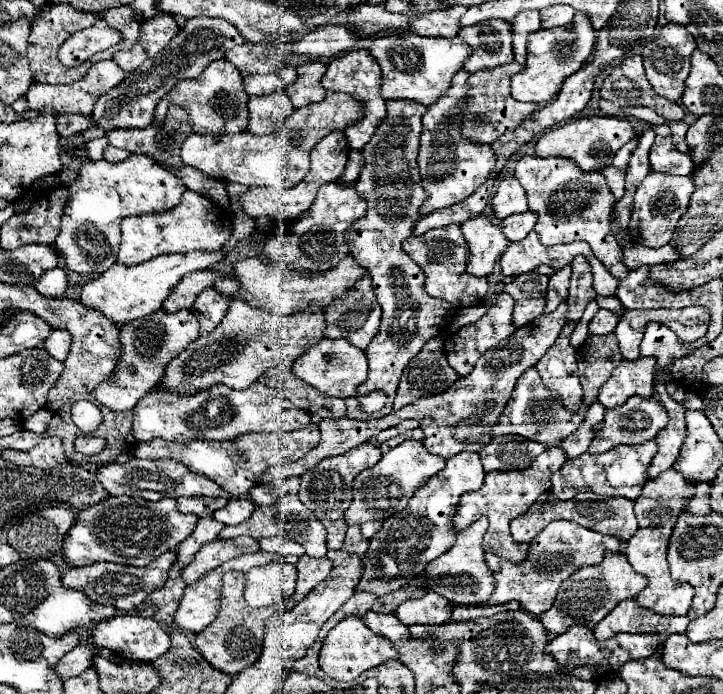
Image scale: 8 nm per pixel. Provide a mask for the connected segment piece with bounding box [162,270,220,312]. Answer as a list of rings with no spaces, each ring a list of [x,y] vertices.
[[[198,270],[198,272],[186,274],[172,288],[172,292],[164,300],[162,308],[166,312],[178,312],[182,308],[192,308],[192,304],[200,296],[200,292],[204,292],[210,286],[214,286],[214,282],[218,280],[218,276],[220,276],[220,272],[214,272],[214,270]]]

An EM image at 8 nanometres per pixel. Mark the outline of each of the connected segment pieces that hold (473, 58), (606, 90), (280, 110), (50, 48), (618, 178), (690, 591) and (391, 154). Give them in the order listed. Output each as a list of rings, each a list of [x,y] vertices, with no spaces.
[[[504,20],[480,22],[480,24],[474,24],[474,26],[460,28],[458,36],[472,48],[472,54],[464,64],[464,70],[470,72],[470,74],[474,74],[478,70],[484,70],[484,68],[490,70],[490,68],[496,68],[496,66],[502,66],[502,64],[508,64],[508,62],[514,60],[514,56],[512,56],[512,26],[510,26],[510,22],[504,22]]]
[[[624,56],[622,64],[614,68],[614,72],[604,78],[602,90],[600,90],[604,100],[618,102],[620,106],[648,106],[654,108],[656,114],[664,116],[666,120],[682,120],[684,108],[668,102],[662,96],[656,96],[652,90],[640,56]]]
[[[284,90],[272,92],[266,96],[254,96],[248,100],[248,110],[250,110],[250,122],[248,122],[248,132],[250,134],[268,134],[296,110]]]
[[[48,4],[48,6],[44,6],[42,14],[40,14],[40,20],[34,20],[32,32],[30,32],[30,38],[28,38],[28,62],[30,62],[32,78],[36,82],[48,82],[48,84],[72,84],[76,80],[82,80],[86,76],[86,72],[90,70],[92,64],[96,64],[98,60],[110,58],[116,50],[120,50],[120,46],[116,46],[116,48],[110,48],[106,52],[100,52],[100,54],[92,56],[88,62],[84,62],[82,66],[78,66],[78,68],[66,68],[66,66],[62,66],[62,62],[58,60],[58,48],[60,48],[60,44],[68,36],[72,36],[74,32],[92,26],[96,20],[98,20],[96,14],[92,14],[92,12],[80,12],[80,10],[72,8],[70,4],[62,4],[62,6],[60,4]]]
[[[636,128],[636,140],[630,140],[628,144],[624,144],[624,148],[620,148],[620,152],[616,152],[612,164],[608,168],[604,168],[604,172],[602,172],[606,176],[608,188],[612,190],[616,200],[620,200],[620,196],[624,196],[624,176],[626,176],[628,160],[630,160],[630,154],[634,152],[634,148],[638,146],[638,140],[642,134],[644,134],[644,130]]]
[[[668,468],[668,470],[660,472],[656,480],[646,482],[642,488],[642,494],[634,502],[638,530],[626,542],[626,558],[638,574],[644,574],[650,580],[648,588],[644,588],[644,592],[640,592],[636,596],[636,602],[644,608],[658,612],[658,614],[684,616],[694,598],[694,588],[690,584],[672,580],[670,570],[668,570],[668,560],[666,560],[666,550],[668,550],[668,540],[670,540],[672,528],[674,528],[678,516],[682,514],[686,500],[692,498],[694,492],[696,490],[694,490],[692,482],[684,480],[684,476],[680,476],[680,472],[676,472],[674,468]]]
[[[388,100],[386,108],[388,116],[380,122],[372,140],[362,148],[366,164],[356,182],[356,192],[366,200],[368,212],[348,230],[350,254],[372,276],[376,300],[382,308],[380,332],[366,350],[370,364],[368,380],[358,388],[356,396],[346,398],[348,418],[356,420],[382,418],[392,412],[392,404],[386,404],[380,412],[366,414],[360,410],[360,396],[370,392],[384,392],[392,400],[396,396],[404,366],[456,316],[456,308],[452,304],[446,300],[436,300],[424,292],[424,272],[420,272],[420,268],[410,260],[406,252],[402,252],[400,246],[402,240],[412,234],[416,216],[420,216],[420,206],[428,198],[428,192],[420,188],[422,184],[416,164],[422,114],[426,112],[426,106],[412,100]]]

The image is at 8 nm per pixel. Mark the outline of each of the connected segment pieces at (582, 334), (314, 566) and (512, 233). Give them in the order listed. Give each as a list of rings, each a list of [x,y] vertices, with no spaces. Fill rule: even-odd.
[[[576,324],[574,332],[572,332],[572,338],[570,338],[570,344],[574,348],[578,348],[578,346],[582,346],[586,342],[586,338],[588,338],[588,326],[578,326]]]
[[[304,554],[296,568],[298,568],[298,588],[294,598],[286,602],[286,610],[292,608],[296,602],[300,602],[318,582],[322,582],[330,574],[332,562],[328,558],[310,558]]]
[[[524,212],[524,214],[512,214],[502,220],[500,230],[510,242],[524,240],[524,236],[534,228],[536,224],[536,214],[534,212]]]

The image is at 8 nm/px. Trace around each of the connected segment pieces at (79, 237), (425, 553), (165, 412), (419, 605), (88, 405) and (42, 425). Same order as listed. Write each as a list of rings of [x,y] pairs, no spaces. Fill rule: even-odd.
[[[130,154],[130,158],[120,164],[104,160],[86,162],[78,180],[74,180],[68,190],[70,200],[64,208],[62,228],[54,246],[64,256],[68,270],[96,276],[104,274],[116,262],[122,218],[174,208],[186,192],[184,184],[174,174],[166,172],[152,158],[142,154]]]
[[[460,452],[446,462],[440,476],[432,476],[424,488],[420,488],[404,512],[396,512],[382,522],[382,528],[370,538],[370,546],[362,558],[362,578],[356,586],[360,592],[372,592],[374,596],[384,596],[406,586],[412,578],[420,576],[424,568],[440,554],[448,552],[456,540],[456,530],[452,528],[452,516],[458,508],[458,500],[464,492],[478,490],[484,480],[484,470],[480,456],[476,452]]]
[[[260,382],[246,390],[224,388],[222,384],[212,386],[204,392],[180,396],[170,390],[150,390],[134,406],[132,436],[136,442],[148,442],[154,438],[164,438],[170,442],[188,440],[232,440],[248,432],[290,432],[304,428],[310,423],[310,416],[296,408],[290,400],[274,388]]]
[[[428,591],[422,598],[410,599],[406,602],[406,616],[404,606],[396,610],[396,616],[402,624],[428,624],[428,622],[446,622],[452,616],[453,605],[443,596]]]
[[[76,400],[72,404],[72,420],[84,434],[94,434],[98,424],[102,422],[102,412],[88,400]]]
[[[42,408],[32,418],[28,418],[22,424],[22,428],[24,430],[32,430],[32,432],[44,432],[48,428],[48,424],[50,424],[50,418],[52,418],[52,412],[48,408]]]

